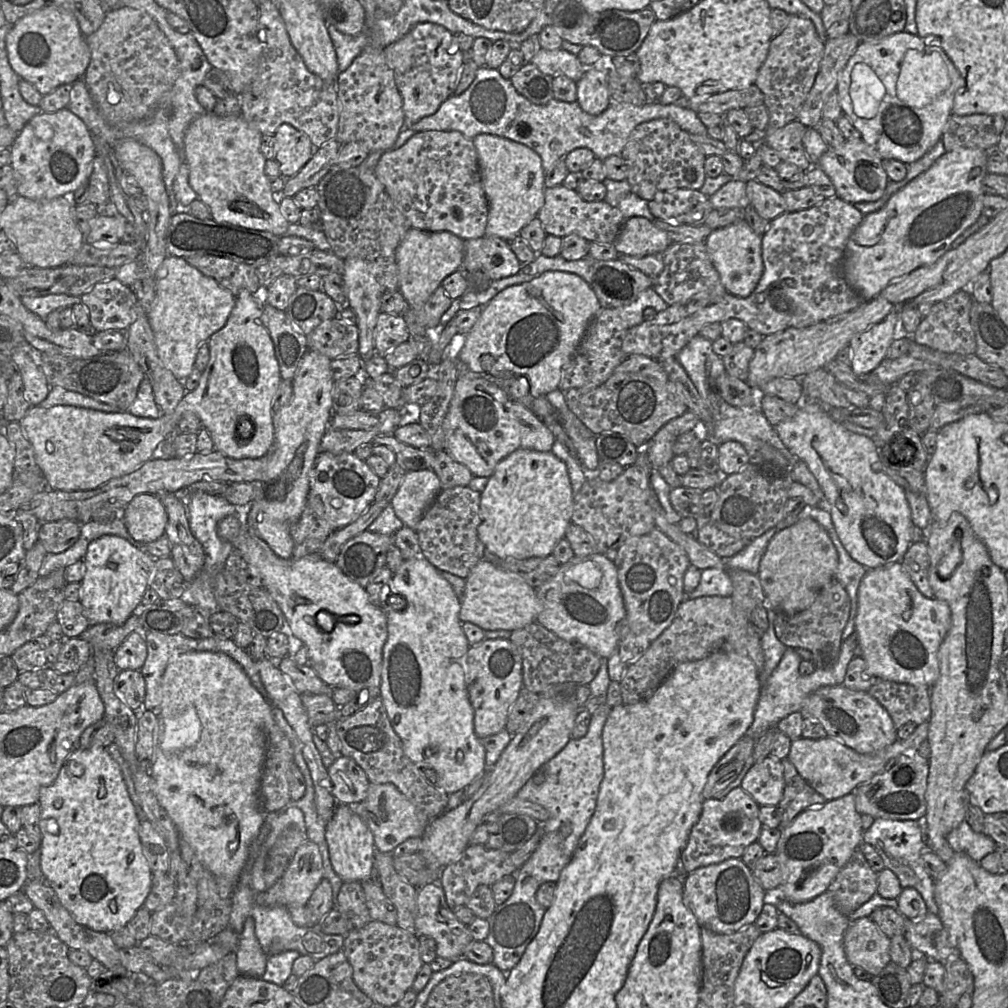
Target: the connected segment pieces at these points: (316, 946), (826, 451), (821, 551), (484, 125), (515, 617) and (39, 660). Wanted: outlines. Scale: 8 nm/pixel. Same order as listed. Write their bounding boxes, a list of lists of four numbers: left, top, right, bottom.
[[228,849,345,986],[774,401,913,569],[758,518,838,615],[411,65,708,172],[459,559,543,630],[10,634,52,672]]

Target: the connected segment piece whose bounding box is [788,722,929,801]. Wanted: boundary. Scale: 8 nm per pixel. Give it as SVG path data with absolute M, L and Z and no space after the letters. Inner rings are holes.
M929 722L921 723L907 739L896 740L893 744L872 754L860 754L831 737L817 740L800 737L792 741L788 759L812 788L827 801L831 801L853 793L858 786L882 771L892 758L907 750L917 750L927 739L928 730Z

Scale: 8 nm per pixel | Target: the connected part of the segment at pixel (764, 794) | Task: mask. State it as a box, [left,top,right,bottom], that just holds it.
[741,756,785,806]

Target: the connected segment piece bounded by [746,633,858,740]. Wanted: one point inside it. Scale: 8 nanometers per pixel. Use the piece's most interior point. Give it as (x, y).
(784, 692)

